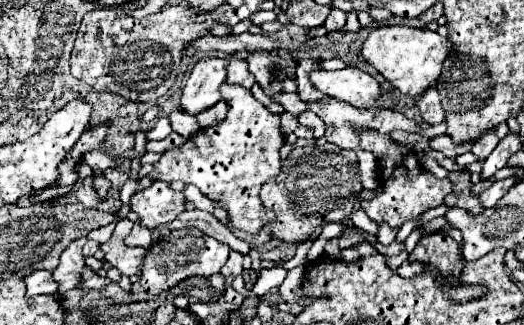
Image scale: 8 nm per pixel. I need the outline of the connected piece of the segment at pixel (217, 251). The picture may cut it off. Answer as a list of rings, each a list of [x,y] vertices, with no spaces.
[[[178,229],[172,231],[166,241],[158,239],[146,253],[146,259],[140,267],[140,285],[146,291],[148,297],[166,295],[170,289],[174,289],[178,283],[182,283],[188,277],[210,277],[214,273],[220,273],[228,259],[230,247],[218,243],[214,237],[208,237],[200,229]]]

